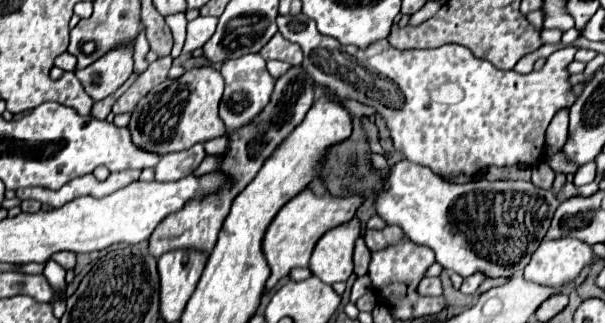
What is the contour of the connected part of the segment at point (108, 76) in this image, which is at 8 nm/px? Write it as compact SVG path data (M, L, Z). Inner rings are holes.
M133 44L119 46L93 62L91 66L77 70L75 76L83 84L93 102L111 96L133 72Z

